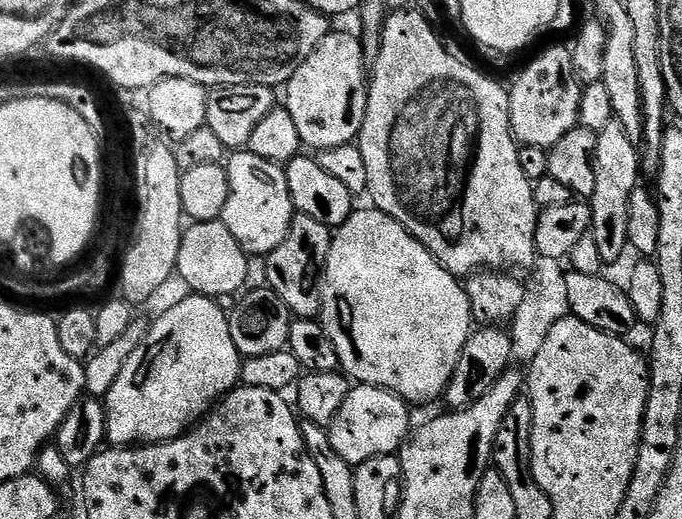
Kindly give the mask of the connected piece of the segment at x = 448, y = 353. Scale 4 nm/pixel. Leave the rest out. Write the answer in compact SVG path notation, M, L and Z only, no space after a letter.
M368 206L365 212L360 210L353 211L351 218L338 229L335 229L330 246L330 254L324 263L322 279L320 281L320 314L318 317L323 324L330 342L334 342L334 350L338 350L340 368L356 384L373 384L379 388L390 390L398 394L403 400L408 401L409 405L428 404L431 400L440 400L452 381L454 370L458 366L458 358L462 358L462 350L466 346L469 336L474 331L474 321L472 318L472 307L468 301L468 294L465 285L457 277L451 276L443 266L410 235L404 227L394 218L390 218L385 212L376 211L375 207Z

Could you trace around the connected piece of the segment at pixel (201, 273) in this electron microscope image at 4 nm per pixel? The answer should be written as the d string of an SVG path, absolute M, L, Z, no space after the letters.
M223 219L201 224L192 222L183 229L180 238L175 275L184 278L193 293L201 296L232 296L248 280L248 260L249 253L237 242L234 234L226 230Z

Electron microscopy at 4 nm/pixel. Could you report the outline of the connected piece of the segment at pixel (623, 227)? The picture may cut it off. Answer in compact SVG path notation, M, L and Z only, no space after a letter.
M613 118L606 130L596 133L596 149L594 150L594 194L590 197L592 210L592 230L590 235L594 242L598 242L598 254L602 254L605 265L612 266L624 256L624 251L629 251L628 223L630 222L630 194L642 180L640 167L640 152L633 141L617 120Z

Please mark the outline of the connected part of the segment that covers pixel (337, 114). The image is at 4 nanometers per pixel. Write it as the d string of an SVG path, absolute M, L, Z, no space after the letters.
M332 30L322 38L314 54L294 70L286 85L288 93L282 96L282 104L288 109L290 118L294 118L294 126L298 126L301 145L308 147L309 144L315 150L323 150L346 146L359 137L366 118L370 79L364 67L366 61L361 37Z

